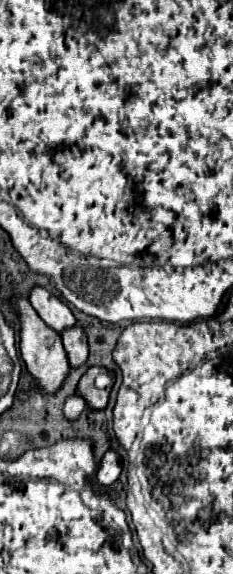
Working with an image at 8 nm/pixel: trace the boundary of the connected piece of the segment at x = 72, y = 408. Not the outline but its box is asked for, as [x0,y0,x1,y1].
[64,393,86,419]

